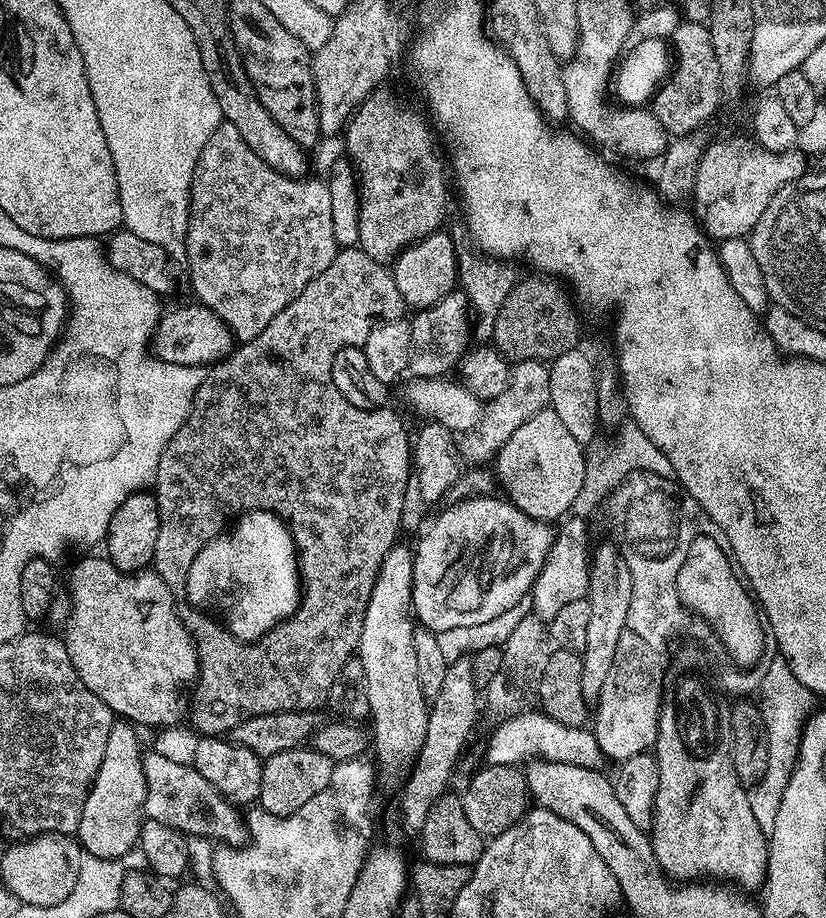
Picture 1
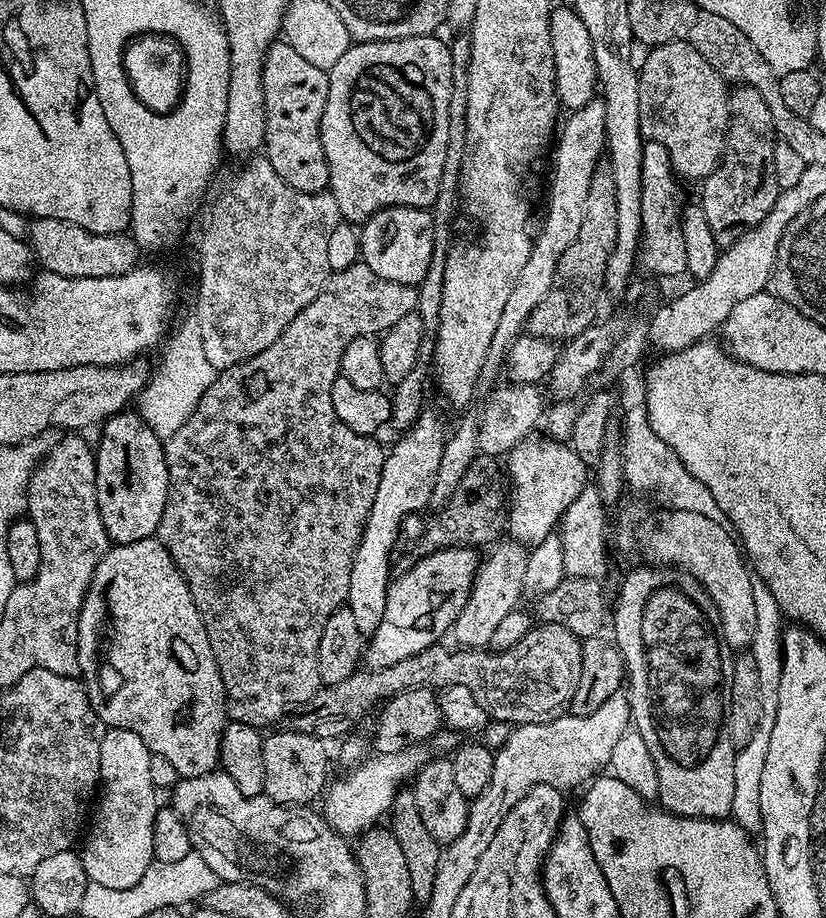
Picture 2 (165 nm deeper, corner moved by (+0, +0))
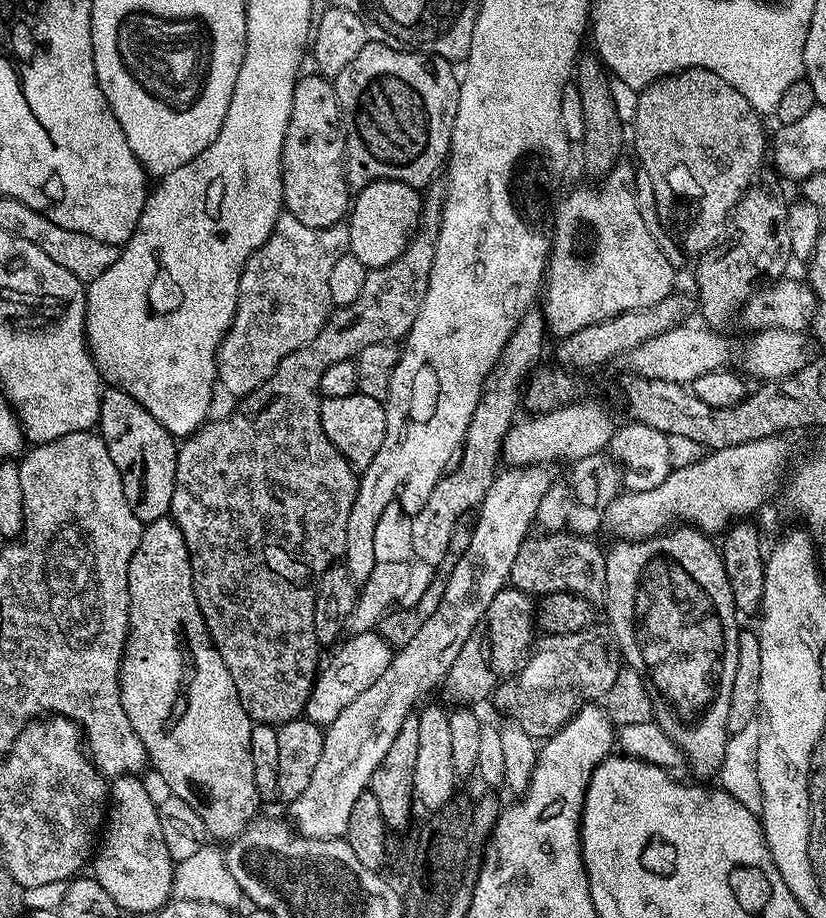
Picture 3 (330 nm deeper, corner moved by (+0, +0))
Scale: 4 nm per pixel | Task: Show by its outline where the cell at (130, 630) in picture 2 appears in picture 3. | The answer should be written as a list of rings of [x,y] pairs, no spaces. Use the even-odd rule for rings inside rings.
[[[168,516],[147,521],[138,550],[130,558],[128,643],[120,660],[120,698],[126,718],[130,718],[130,726],[146,750],[148,764],[156,767],[171,795],[194,806],[213,841],[230,841],[252,823],[258,812],[256,807],[262,804],[254,786],[254,761],[250,758],[250,730],[254,722],[246,714],[242,698],[238,698],[234,678],[230,678],[222,654],[212,643],[202,610],[198,610],[186,538],[182,538],[182,530]]]

